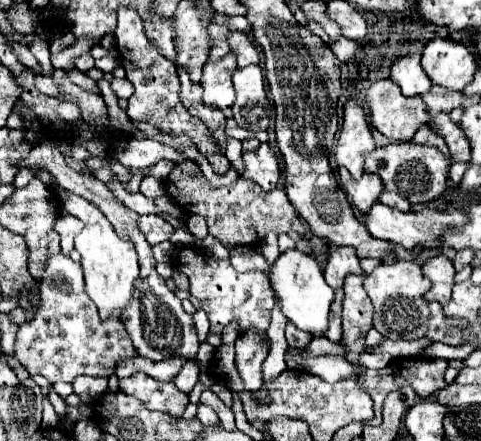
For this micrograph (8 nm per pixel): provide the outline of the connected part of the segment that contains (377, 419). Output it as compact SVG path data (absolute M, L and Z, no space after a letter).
M404 357L404 359L394 359L388 367L380 370L366 369L362 376L358 377L358 384L368 391L373 401L374 419L370 421L370 425L380 425L382 423L382 410L386 395L400 389L406 385L412 385L414 391L420 397L430 397L432 393L440 391L442 387L446 387L444 381L444 371L448 367L446 359L426 359L426 357Z

